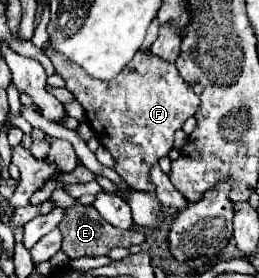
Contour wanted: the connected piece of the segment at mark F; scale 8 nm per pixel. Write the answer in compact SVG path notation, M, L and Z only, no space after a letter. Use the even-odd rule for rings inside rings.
M50 43L44 45L42 51L50 57L56 73L66 81L66 87L74 93L76 101L86 109L86 119L94 131L94 137L116 159L116 173L138 191L154 191L154 185L148 181L150 165L168 155L174 133L182 129L184 121L200 107L198 95L180 77L176 65L150 55L150 51L144 49L134 55L118 77L112 81L98 81L86 75L86 71L74 61L54 51Z

